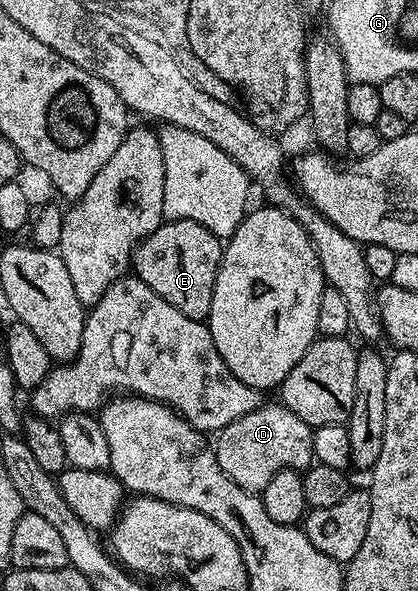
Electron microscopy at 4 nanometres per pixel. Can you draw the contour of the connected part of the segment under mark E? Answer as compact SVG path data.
M168 220L140 241L134 253L134 272L174 310L182 310L186 318L207 321L221 255L222 241L206 226L189 220Z

